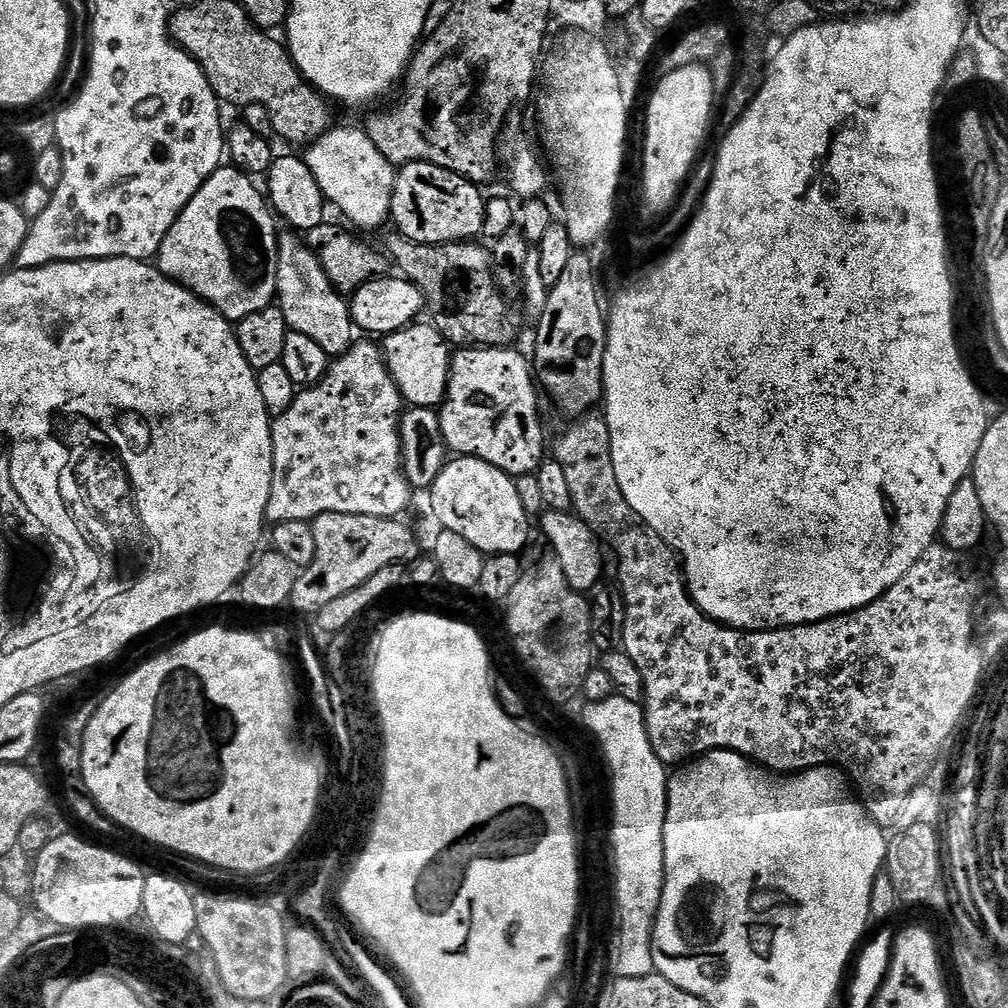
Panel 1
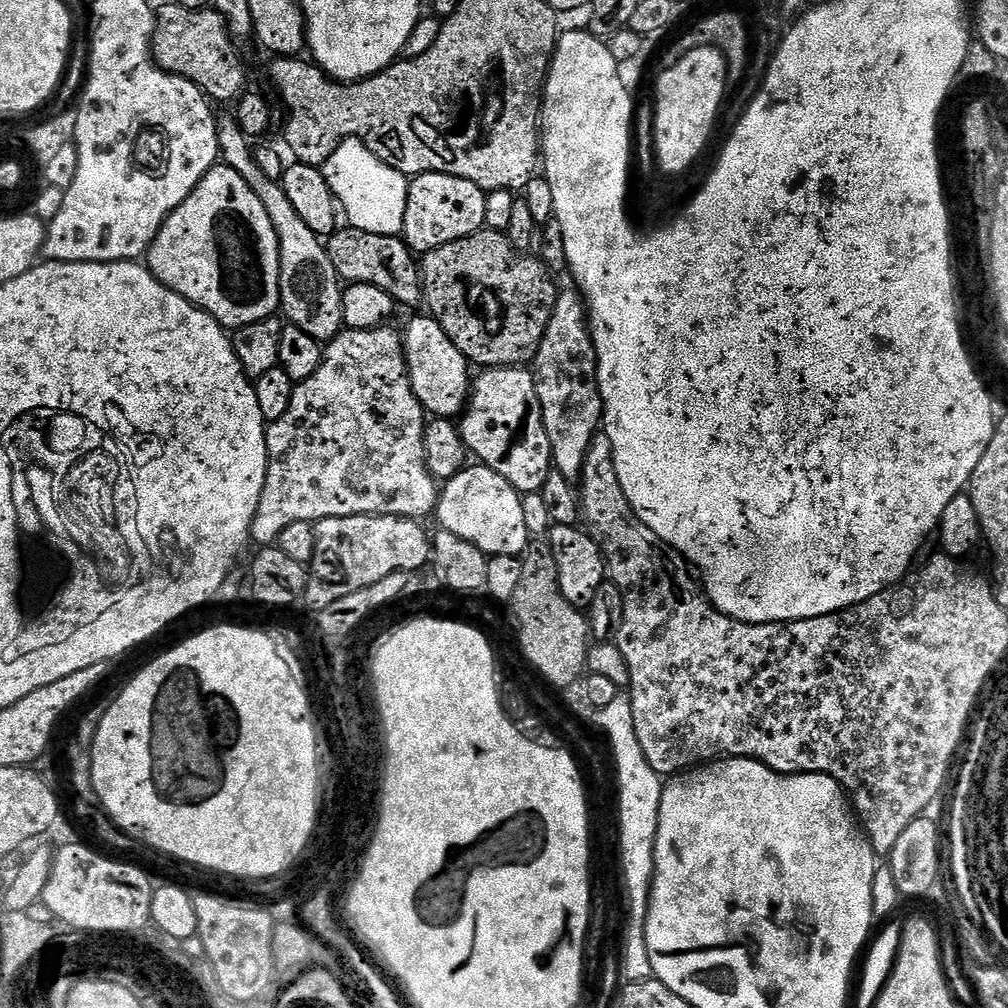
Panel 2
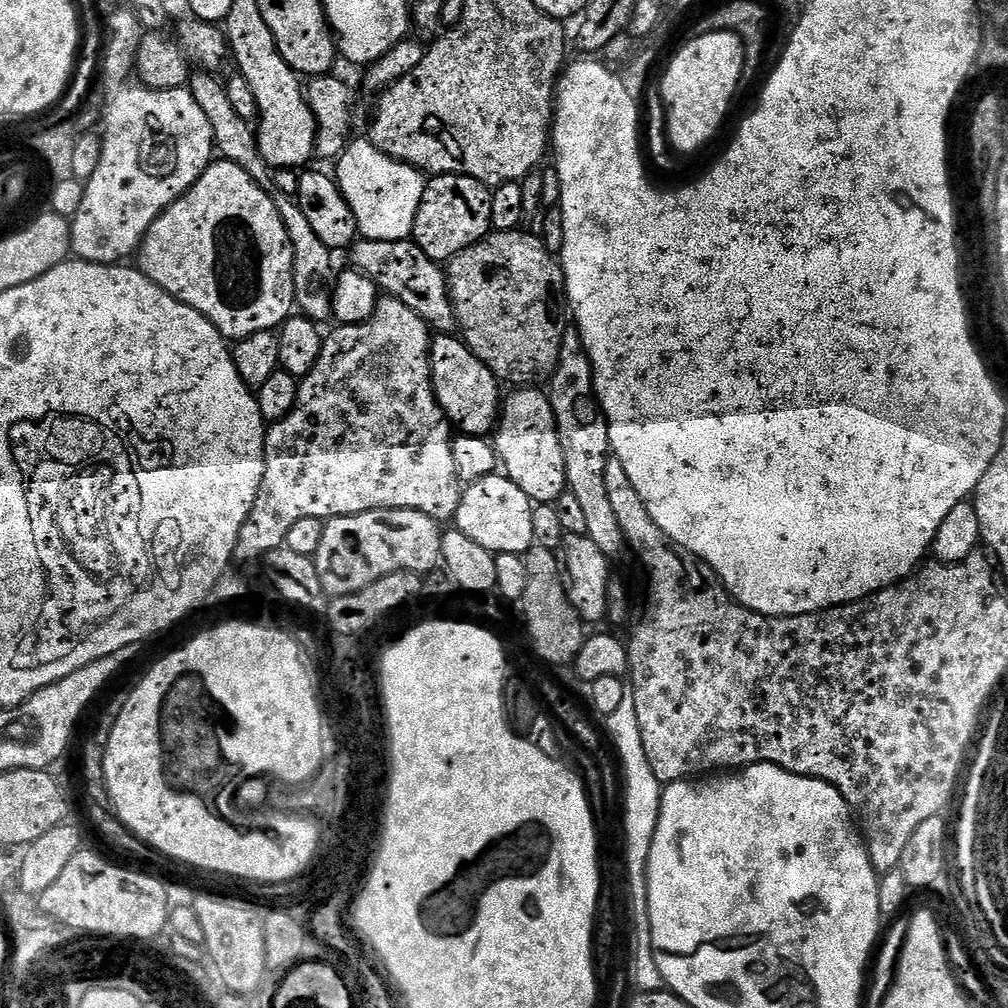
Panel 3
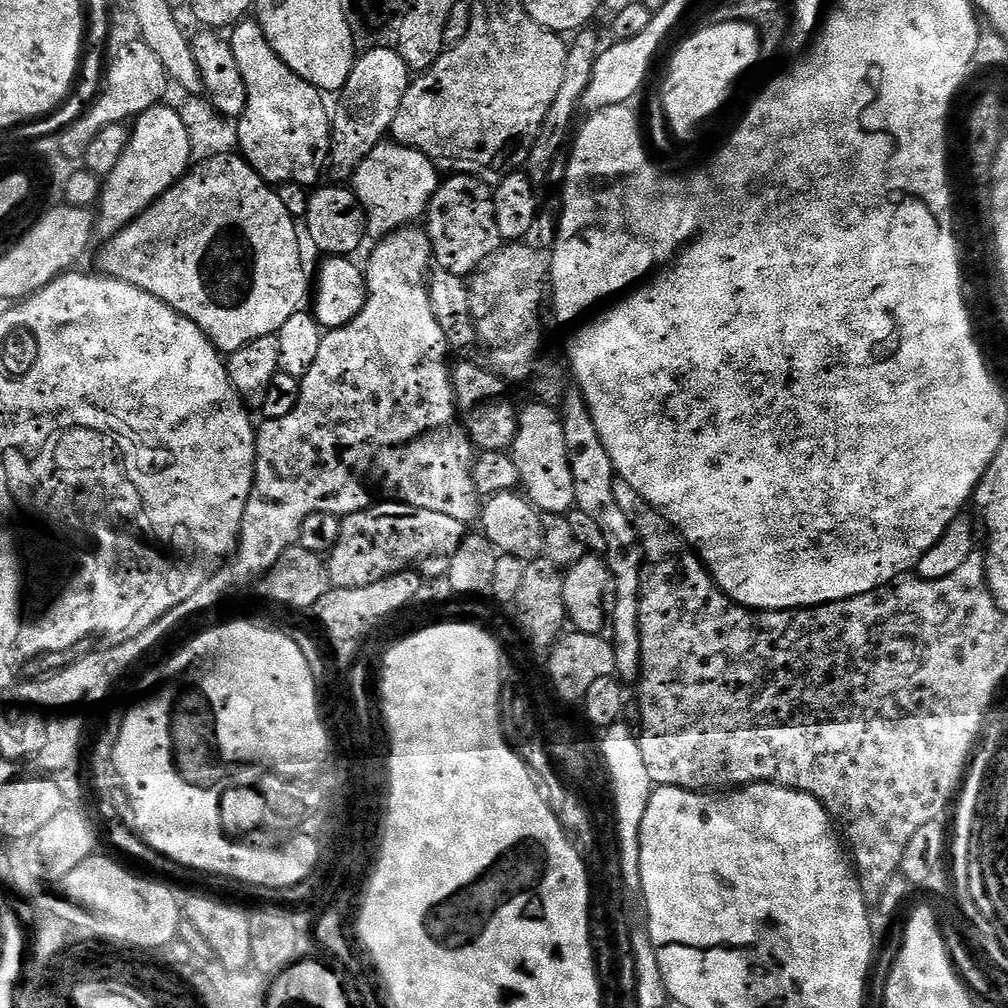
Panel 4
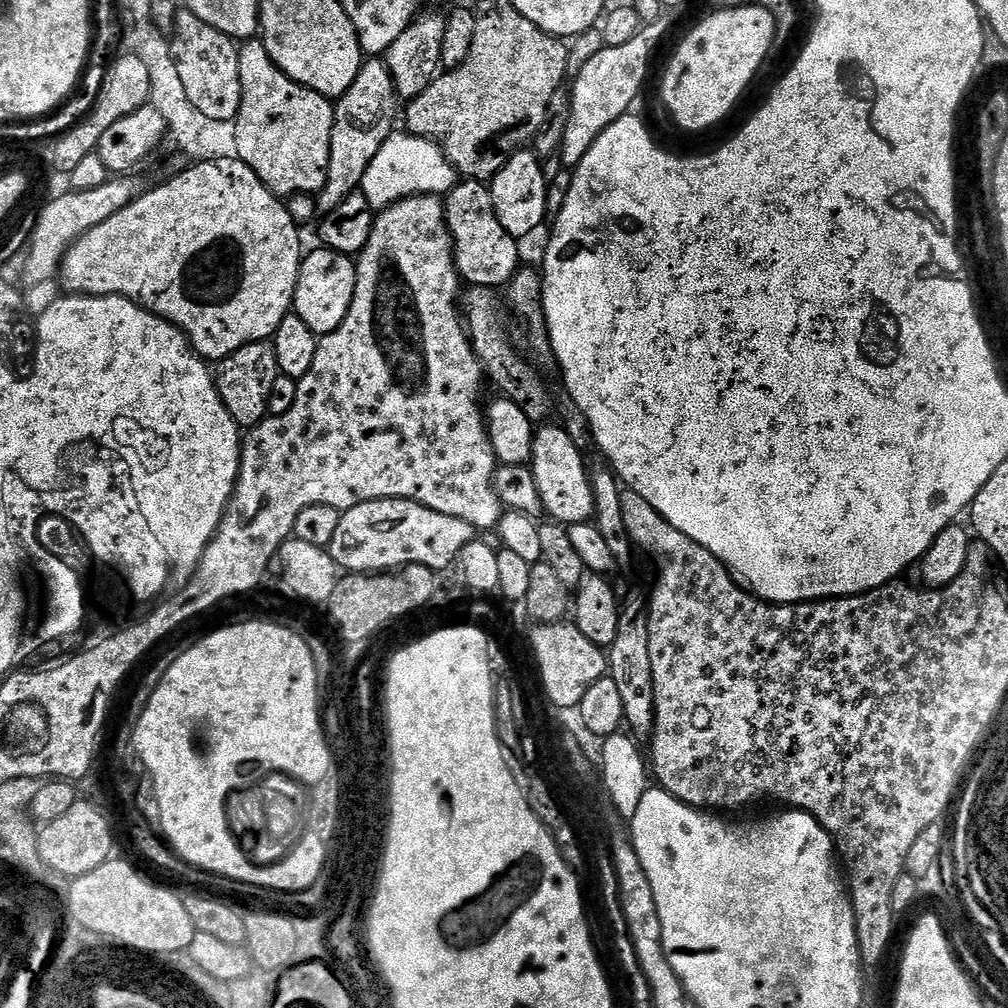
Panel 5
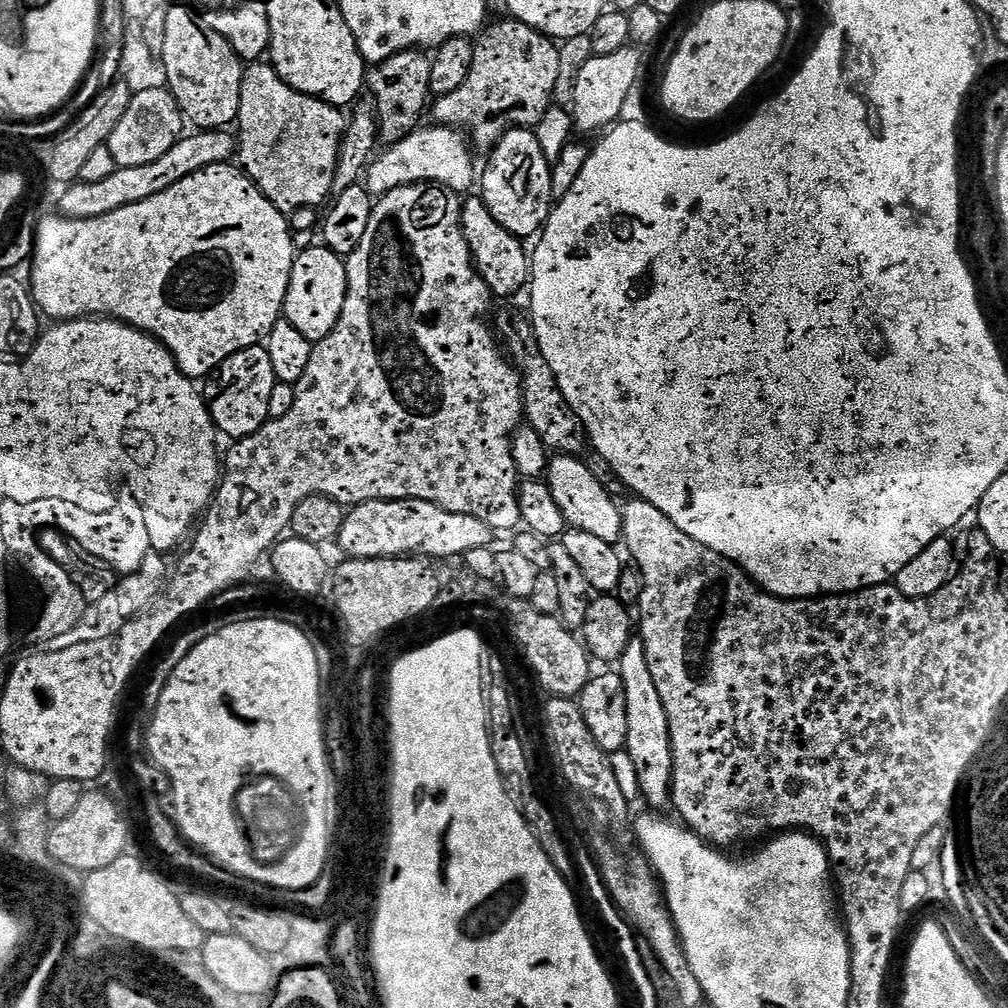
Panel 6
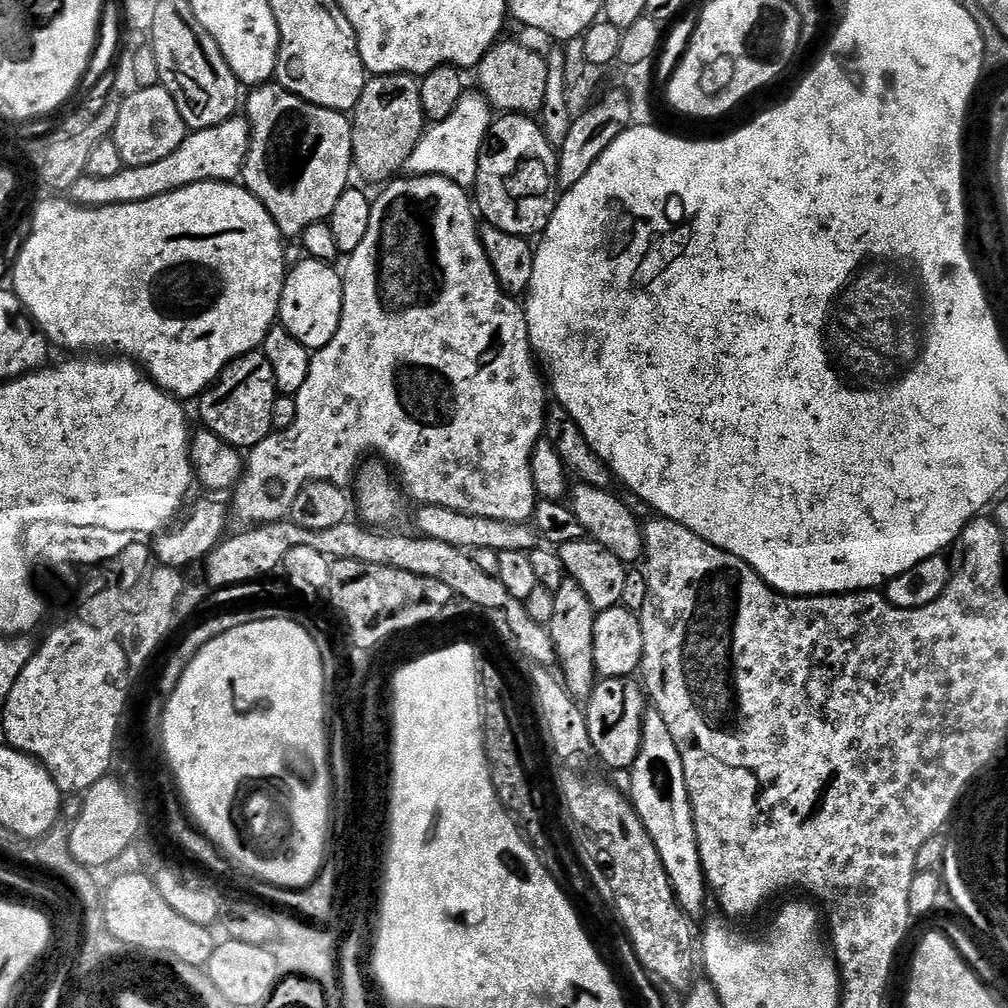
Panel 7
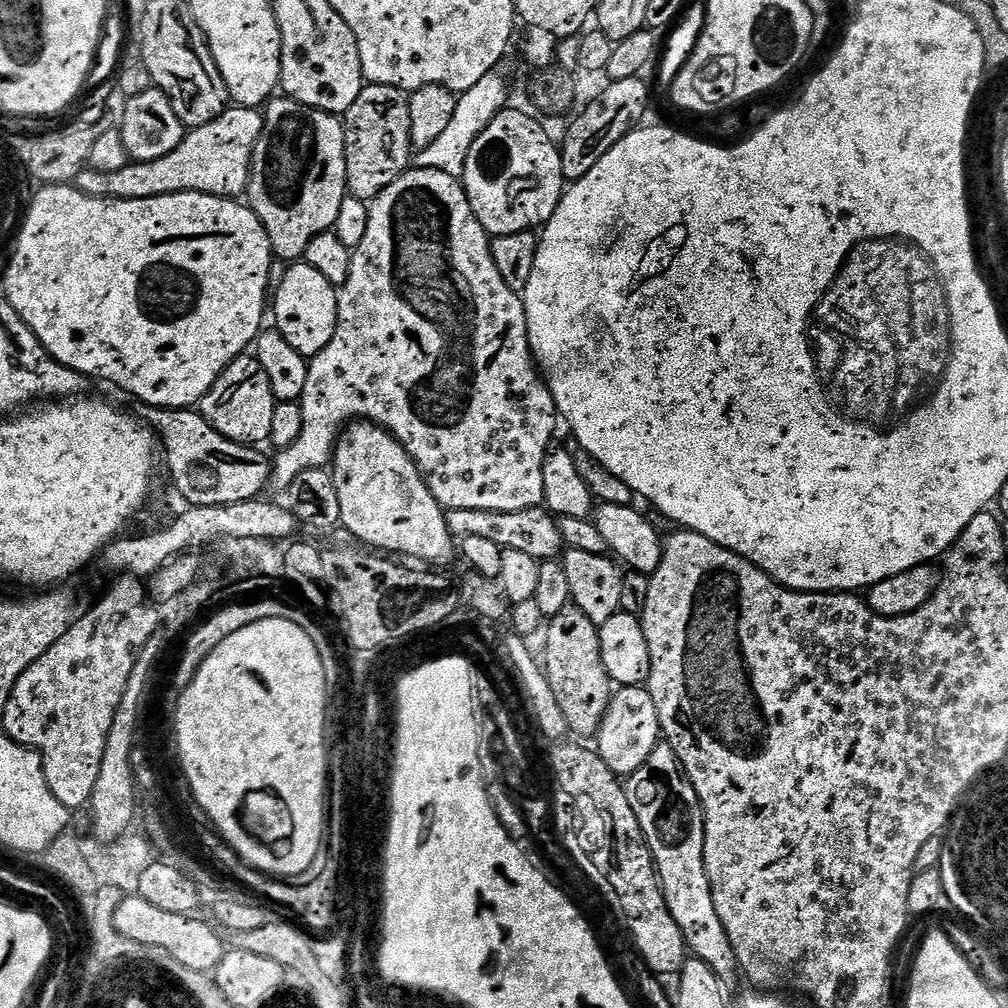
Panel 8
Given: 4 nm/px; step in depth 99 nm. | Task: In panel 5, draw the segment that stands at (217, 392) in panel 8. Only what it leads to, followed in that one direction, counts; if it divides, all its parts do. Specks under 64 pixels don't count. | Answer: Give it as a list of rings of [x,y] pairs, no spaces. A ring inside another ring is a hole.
[[[267,340],[242,346],[225,360],[219,361],[218,371],[215,373],[216,389],[226,410],[230,410],[230,418],[234,418],[234,422],[239,424],[241,429],[251,430],[266,419],[270,390],[274,387],[274,378],[279,376],[281,374],[275,343]]]

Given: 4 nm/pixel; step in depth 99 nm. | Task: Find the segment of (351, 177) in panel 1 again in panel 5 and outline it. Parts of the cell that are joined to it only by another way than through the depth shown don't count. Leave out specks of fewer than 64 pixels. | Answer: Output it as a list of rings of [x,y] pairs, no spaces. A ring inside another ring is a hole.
[[[404,130],[393,131],[370,162],[362,178],[359,191],[373,210],[383,210],[407,196],[440,196],[452,191],[458,183],[458,173],[433,140],[414,136]]]

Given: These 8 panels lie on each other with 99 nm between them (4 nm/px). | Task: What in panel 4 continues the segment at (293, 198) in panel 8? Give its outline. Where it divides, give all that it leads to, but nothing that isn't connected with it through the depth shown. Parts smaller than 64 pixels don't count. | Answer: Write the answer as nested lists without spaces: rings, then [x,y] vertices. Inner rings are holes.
[[[245,18],[235,25],[230,32],[230,43],[238,62],[238,74],[246,82],[246,110],[235,125],[239,155],[270,185],[319,185],[324,163],[327,165],[330,160],[332,132],[330,108],[324,105],[320,89],[298,78],[274,54],[255,18]]]

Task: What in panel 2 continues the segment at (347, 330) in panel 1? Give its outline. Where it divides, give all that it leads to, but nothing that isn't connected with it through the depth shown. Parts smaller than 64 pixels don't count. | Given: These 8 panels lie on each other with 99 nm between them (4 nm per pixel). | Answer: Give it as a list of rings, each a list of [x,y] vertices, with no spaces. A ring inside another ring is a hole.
[[[221,119],[217,123],[218,146],[223,163],[229,168],[238,170],[242,178],[262,198],[262,206],[266,206],[266,214],[270,214],[270,222],[274,222],[274,230],[280,243],[280,295],[281,311],[285,319],[300,330],[305,330],[316,340],[327,342],[340,335],[345,327],[342,312],[342,281],[334,270],[334,264],[325,241],[294,210],[290,198],[286,198],[286,190],[279,179],[266,176],[266,170],[260,168],[257,153],[252,152],[253,141],[244,133],[235,119]]]

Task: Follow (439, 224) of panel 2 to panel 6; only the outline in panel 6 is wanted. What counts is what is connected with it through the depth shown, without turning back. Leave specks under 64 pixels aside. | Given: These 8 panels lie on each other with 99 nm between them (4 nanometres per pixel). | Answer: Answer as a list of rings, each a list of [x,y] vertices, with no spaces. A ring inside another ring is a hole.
[[[469,195],[463,201],[460,209],[462,230],[466,242],[470,246],[472,263],[476,265],[478,274],[486,282],[493,297],[516,296],[520,291],[527,289],[532,274],[532,262],[529,249],[524,249],[525,241],[519,236],[510,234],[494,214],[486,206],[486,202],[479,195]]]

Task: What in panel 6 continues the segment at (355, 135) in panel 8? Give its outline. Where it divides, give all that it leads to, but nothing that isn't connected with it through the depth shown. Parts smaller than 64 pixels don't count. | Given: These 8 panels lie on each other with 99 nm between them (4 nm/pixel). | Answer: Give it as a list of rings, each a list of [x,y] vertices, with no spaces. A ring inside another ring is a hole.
[[[413,50],[411,52],[399,52],[398,54],[391,56],[390,58],[386,58],[382,61],[382,63],[377,64],[375,66],[369,67],[366,72],[366,80],[370,85],[370,92],[372,88],[372,96],[376,99],[374,102],[375,113],[379,119],[379,139],[381,141],[386,142],[385,145],[391,146],[397,144],[399,140],[405,140],[411,132],[417,131],[421,127],[420,119],[424,116],[424,107],[427,106],[428,100],[430,104],[430,93],[428,91],[428,87],[430,86],[430,66],[432,65],[432,56],[429,55],[427,51],[424,50]]]

